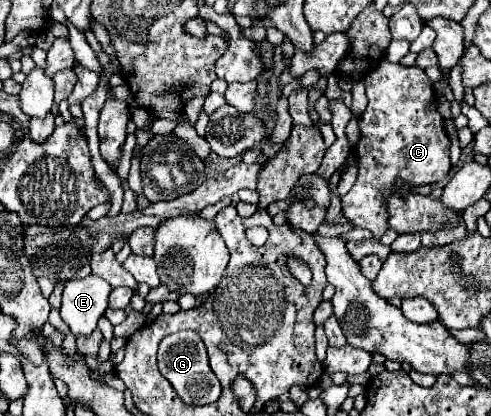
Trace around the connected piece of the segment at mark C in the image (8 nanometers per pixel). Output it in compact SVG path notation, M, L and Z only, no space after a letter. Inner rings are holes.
M383 59L365 77L365 87L369 105L359 117L361 137L353 147L357 159L357 181L343 197L341 211L353 227L369 229L379 241L389 229L387 197L391 193L405 197L419 185L431 185L445 179L451 171L451 141L445 133L443 119L437 113L433 83L423 69L403 67ZM397 179L403 181L403 187L397 185Z

